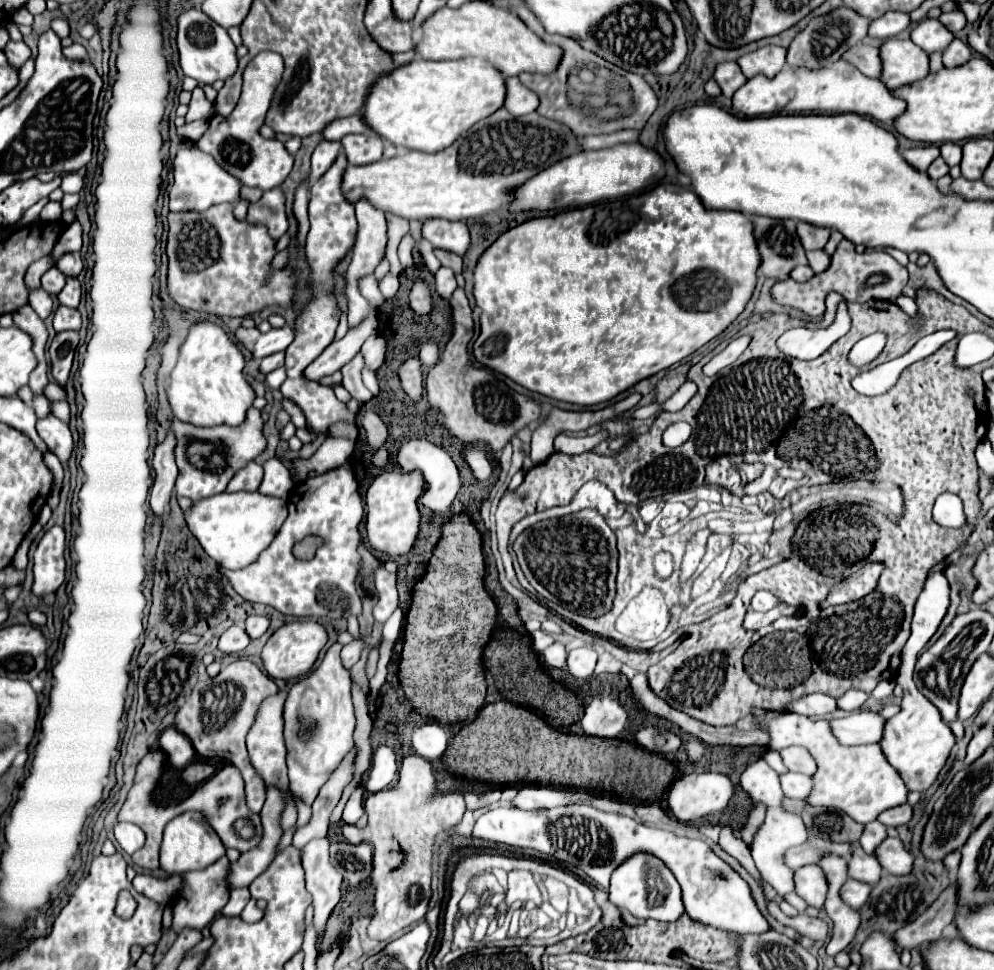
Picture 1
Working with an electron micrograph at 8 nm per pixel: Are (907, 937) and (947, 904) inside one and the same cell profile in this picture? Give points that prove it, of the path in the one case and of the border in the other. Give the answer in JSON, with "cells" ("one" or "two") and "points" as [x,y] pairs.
{"cells":"one","points":[[907,938],[928,930]]}

